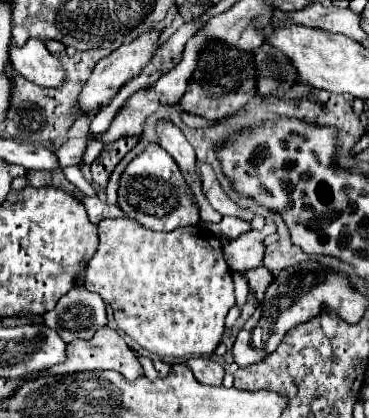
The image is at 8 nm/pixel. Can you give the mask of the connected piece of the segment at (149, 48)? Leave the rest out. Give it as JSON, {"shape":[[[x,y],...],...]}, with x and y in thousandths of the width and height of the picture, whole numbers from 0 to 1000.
{"shape":[[[393,81],[377,86],[371,96],[350,100],[350,105],[333,105],[328,115],[317,115],[301,134],[279,139],[263,148],[252,177],[241,182],[220,230],[214,230],[214,254],[230,273],[247,273],[257,263],[268,263],[274,254],[285,254],[290,244],[306,239],[306,230],[322,220],[328,206],[339,206],[355,187],[366,187],[371,177],[382,177],[382,167],[393,163],[393,153],[415,139],[415,129],[425,124],[425,110],[431,110],[431,96],[393,96]]]}

